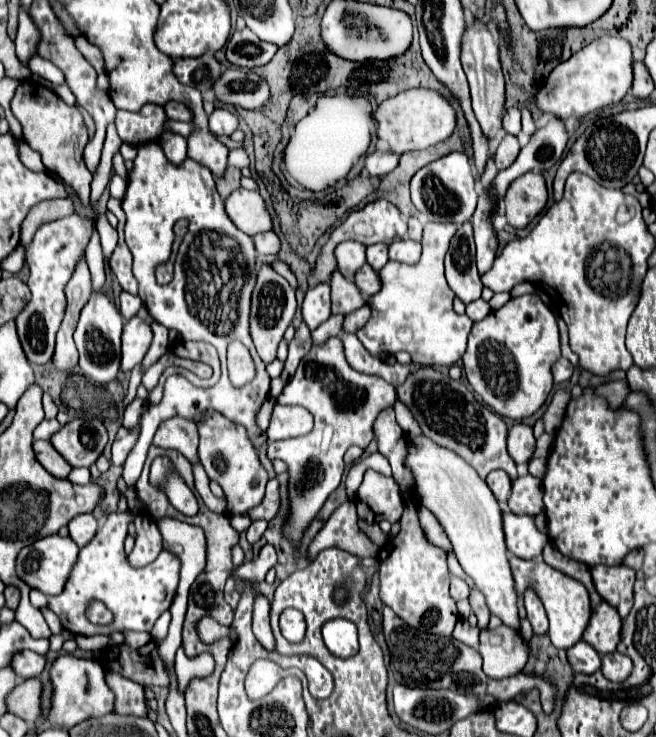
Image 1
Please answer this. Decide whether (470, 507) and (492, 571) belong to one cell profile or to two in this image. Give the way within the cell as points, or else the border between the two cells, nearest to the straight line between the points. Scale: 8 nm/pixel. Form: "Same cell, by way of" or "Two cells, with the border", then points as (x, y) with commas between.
Same cell, by way of (476, 539)

